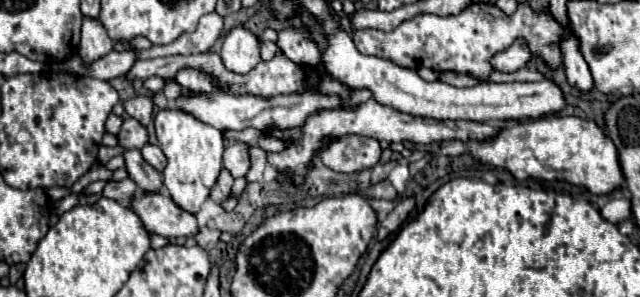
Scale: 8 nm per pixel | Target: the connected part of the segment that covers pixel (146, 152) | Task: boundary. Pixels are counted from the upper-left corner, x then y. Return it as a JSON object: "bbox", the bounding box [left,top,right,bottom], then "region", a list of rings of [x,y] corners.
{"bbox":[142,144,166,172],"region":[[[146,144],[146,146],[142,148],[142,156],[144,156],[144,160],[146,160],[150,166],[154,166],[154,170],[158,170],[158,172],[164,170],[164,166],[166,166],[166,156],[164,156],[164,152],[162,152],[160,146]]]}

